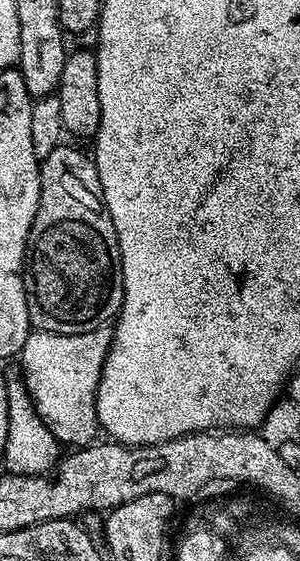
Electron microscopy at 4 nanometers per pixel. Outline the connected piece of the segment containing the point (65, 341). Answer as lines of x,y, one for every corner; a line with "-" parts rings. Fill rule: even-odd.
109,328
94,329
80,335
60,335
32,331
20,354
20,372
36,415
63,446
85,447
100,433
98,424
98,387
107,354
111,351

